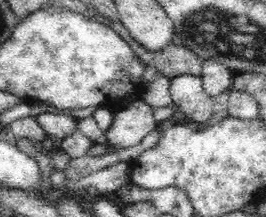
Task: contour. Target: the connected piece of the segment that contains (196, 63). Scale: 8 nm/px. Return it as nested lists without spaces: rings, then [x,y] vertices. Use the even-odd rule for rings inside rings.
[[[166,45],[158,53],[144,53],[142,61],[146,61],[146,67],[156,69],[156,77],[168,77],[174,79],[178,75],[202,75],[204,69],[204,59],[192,53],[188,47],[176,47],[176,45]]]

